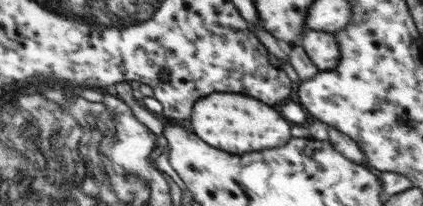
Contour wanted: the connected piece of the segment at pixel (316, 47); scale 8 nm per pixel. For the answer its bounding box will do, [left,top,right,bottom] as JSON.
[301,30,340,71]

